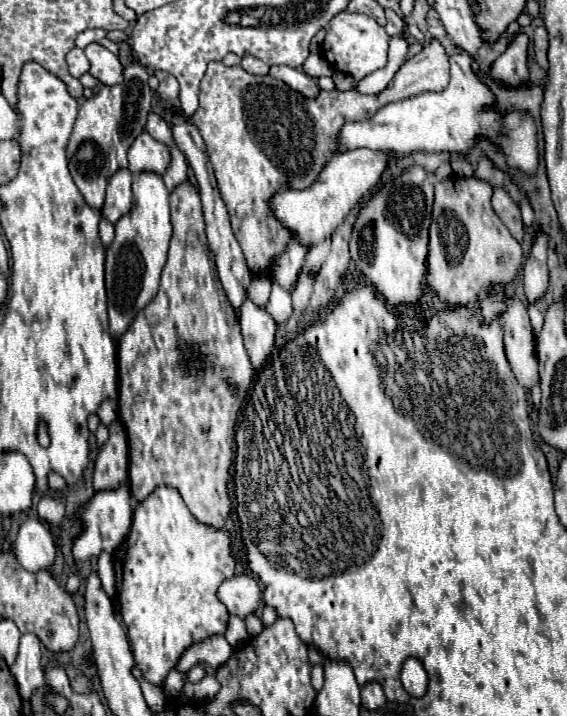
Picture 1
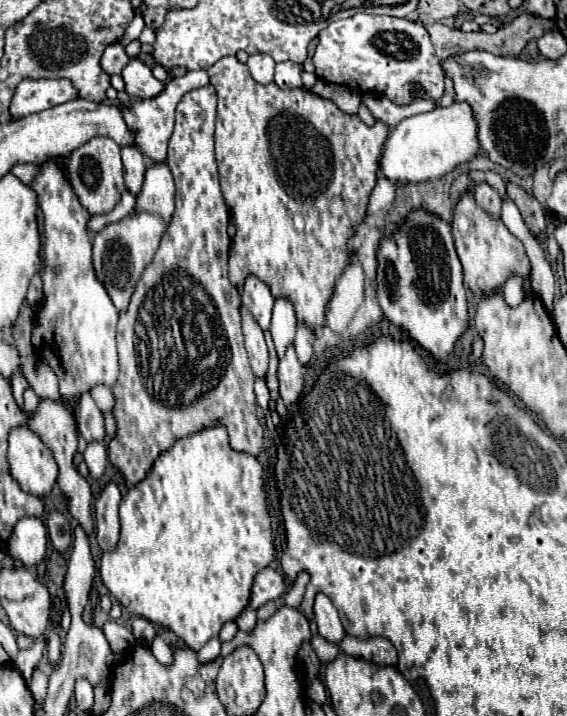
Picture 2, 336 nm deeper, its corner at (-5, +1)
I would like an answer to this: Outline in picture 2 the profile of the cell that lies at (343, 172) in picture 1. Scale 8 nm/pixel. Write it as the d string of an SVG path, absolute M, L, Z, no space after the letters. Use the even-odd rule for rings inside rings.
M455 102L447 108L435 108L431 112L405 118L397 124L395 130L391 130L387 138L389 144L385 142L383 148L381 176L403 184L441 178L453 172L459 164L479 156L477 120L467 102Z

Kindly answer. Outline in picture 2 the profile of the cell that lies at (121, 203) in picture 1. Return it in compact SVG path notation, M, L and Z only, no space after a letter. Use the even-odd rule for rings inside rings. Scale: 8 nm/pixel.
M123 146L121 156L123 156L123 168L125 168L125 184L131 194L139 194L143 176L147 170L143 154L135 146Z

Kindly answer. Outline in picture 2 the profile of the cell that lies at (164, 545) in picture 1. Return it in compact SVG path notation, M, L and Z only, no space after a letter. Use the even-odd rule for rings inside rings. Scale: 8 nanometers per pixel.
M217 422L215 426L203 428L197 434L191 434L187 438L181 438L173 444L171 450L163 452L155 464L151 466L151 470L147 472L147 476L135 484L127 496L121 500L121 508L119 508L119 516L121 516L121 540L117 544L117 548L113 552L105 552L101 558L101 578L105 582L105 586L109 588L109 592L121 602L123 608L127 608L129 612L147 618L149 622L161 624L169 630L173 630L177 634L177 638L181 638L189 648L199 650L201 646L205 646L213 636L219 636L221 626L227 620L235 620L249 604L249 596L251 596L251 586L255 582L255 576L259 570L263 570L265 566L269 566L273 562L273 538L271 538L271 516L267 512L267 494L265 494L265 478L263 478L263 466L259 464L259 460L247 452L237 452L229 446L229 436L227 436L227 428Z

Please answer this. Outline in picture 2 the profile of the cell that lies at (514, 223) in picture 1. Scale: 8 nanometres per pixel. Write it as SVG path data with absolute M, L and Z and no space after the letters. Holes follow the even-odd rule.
M481 182L479 186L473 188L473 196L477 200L477 204L487 212L491 214L493 218L499 218L499 212L501 212L501 196L497 194L495 188L491 188L487 182Z

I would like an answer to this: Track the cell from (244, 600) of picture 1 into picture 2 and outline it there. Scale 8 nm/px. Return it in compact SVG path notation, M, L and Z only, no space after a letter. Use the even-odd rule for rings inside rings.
M267 566L255 578L249 606L253 606L253 610L257 610L257 606L261 606L261 604L265 604L269 600L277 600L285 592L285 588L287 588L285 576Z

